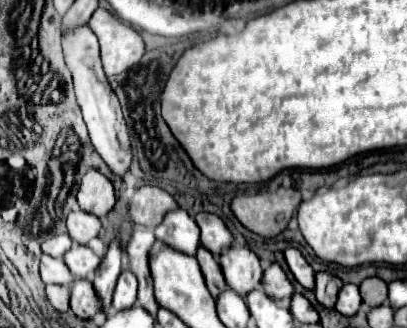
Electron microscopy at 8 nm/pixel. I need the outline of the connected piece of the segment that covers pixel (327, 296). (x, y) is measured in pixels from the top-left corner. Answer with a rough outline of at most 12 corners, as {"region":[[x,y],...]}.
{"region":[[317,272],[315,296],[333,308],[343,282],[327,272]]}

